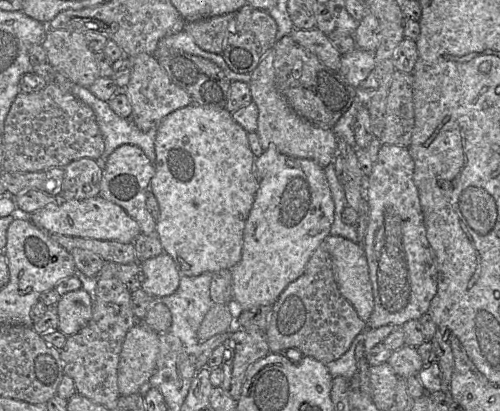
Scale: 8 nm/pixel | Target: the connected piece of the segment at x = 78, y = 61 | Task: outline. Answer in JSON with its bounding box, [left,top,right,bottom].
[41,29,100,87]

